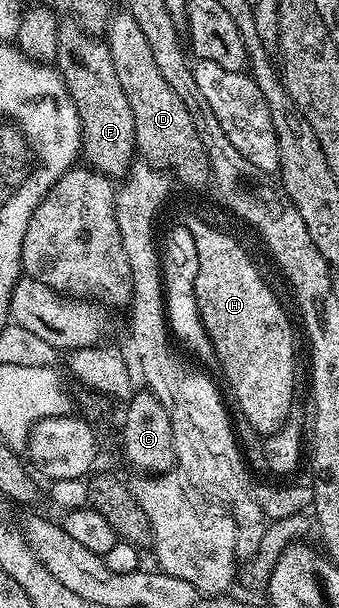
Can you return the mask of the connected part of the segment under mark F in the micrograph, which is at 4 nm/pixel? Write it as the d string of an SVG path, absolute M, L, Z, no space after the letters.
M75 20L61 21L54 66L74 100L80 121L80 144L83 157L88 157L87 165L113 180L120 180L127 175L137 153L134 116L130 112L130 100L126 100L126 92L122 92L122 84L118 84L107 41L100 39L99 42L96 38L99 37Z

